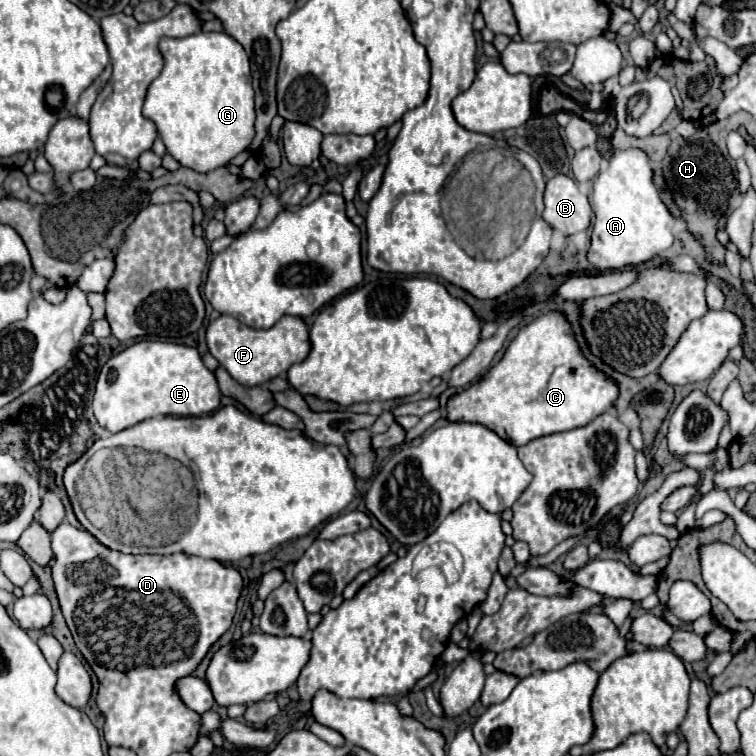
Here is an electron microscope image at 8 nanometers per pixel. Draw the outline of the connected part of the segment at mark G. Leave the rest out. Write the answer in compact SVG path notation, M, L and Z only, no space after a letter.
M198 33L182 39L162 39L160 51L164 55L164 69L148 87L142 115L156 123L166 151L180 165L194 171L214 171L216 167L226 167L238 153L248 149L248 143L256 137L254 89L250 59L244 47L226 33Z

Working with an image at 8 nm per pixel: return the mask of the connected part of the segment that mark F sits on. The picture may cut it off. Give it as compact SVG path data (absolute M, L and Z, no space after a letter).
M220 315L206 329L206 343L220 365L242 385L262 385L288 371L290 365L306 359L310 351L308 327L300 317L284 315L270 329L252 329L232 315Z

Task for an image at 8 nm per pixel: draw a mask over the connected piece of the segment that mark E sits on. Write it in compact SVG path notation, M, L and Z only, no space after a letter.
M138 341L110 357L102 367L92 409L96 421L110 433L116 433L160 415L208 415L218 409L218 405L218 381L202 363L196 347L164 341Z

